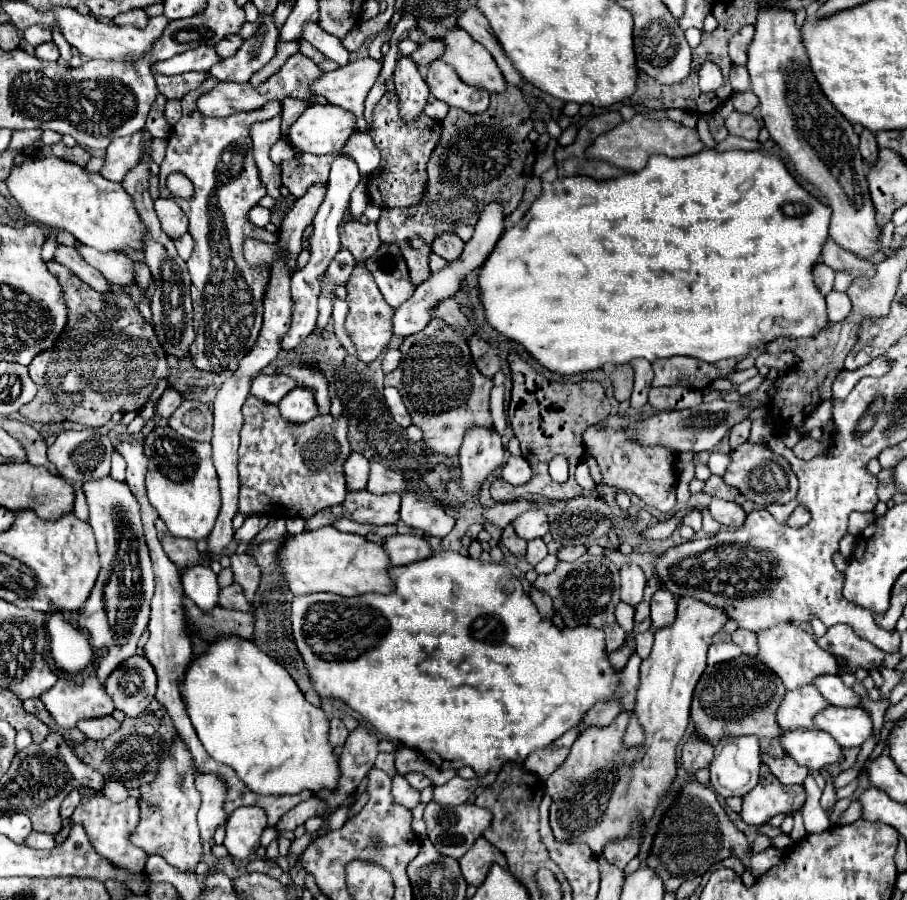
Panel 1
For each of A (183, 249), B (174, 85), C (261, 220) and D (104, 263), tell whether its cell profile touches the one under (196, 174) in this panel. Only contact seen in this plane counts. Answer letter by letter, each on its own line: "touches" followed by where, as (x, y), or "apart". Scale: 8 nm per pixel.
A: touches (193, 244)
B: touches (196, 87)
C: touches (250, 221)
D: apart

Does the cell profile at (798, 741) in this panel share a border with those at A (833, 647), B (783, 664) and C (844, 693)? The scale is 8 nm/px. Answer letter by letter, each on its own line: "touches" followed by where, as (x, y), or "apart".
A: apart
B: apart
C: apart

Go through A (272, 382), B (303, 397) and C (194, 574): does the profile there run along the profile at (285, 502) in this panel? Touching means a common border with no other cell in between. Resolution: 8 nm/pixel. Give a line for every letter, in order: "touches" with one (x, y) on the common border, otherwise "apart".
A: touches (263, 399)
B: touches (294, 422)
C: apart

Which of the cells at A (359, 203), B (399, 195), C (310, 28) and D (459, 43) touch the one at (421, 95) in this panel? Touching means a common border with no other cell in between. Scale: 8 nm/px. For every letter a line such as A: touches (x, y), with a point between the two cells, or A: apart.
A: apart
B: touches (399, 112)
C: apart
D: apart

